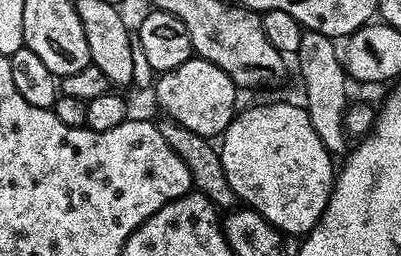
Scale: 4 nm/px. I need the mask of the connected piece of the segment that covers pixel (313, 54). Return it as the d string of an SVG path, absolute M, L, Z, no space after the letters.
M307 30L294 56L300 64L300 78L304 86L302 102L307 115L310 116L310 122L329 154L343 155L348 148L348 137L344 133L344 114L350 104L350 97L348 98L346 86L348 77L337 43L321 33Z

